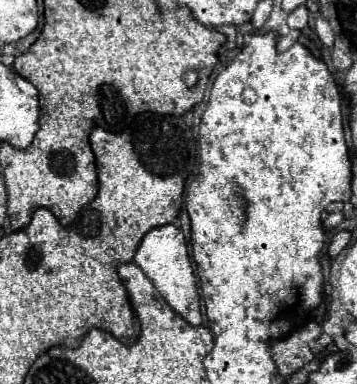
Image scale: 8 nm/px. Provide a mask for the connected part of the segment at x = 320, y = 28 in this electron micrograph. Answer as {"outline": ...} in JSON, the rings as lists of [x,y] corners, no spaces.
{"outline":[[[316,18],[316,24],[314,24],[314,30],[316,30],[316,34],[318,34],[318,38],[322,40],[322,44],[324,46],[332,46],[334,44],[334,32],[330,30],[330,26],[328,26],[328,22],[324,20],[324,18]]]}

